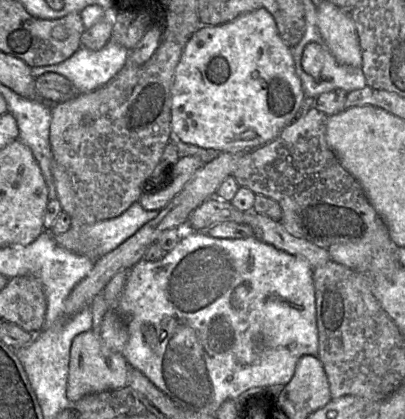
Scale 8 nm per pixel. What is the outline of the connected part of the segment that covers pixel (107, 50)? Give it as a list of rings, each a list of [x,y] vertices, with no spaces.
[[[109,39],[101,50],[93,51],[80,46],[65,61],[31,67],[30,73],[34,78],[47,72],[58,73],[70,80],[81,93],[88,93],[110,82],[128,62],[128,52],[124,46]]]

